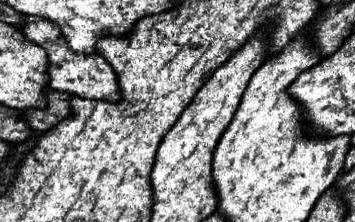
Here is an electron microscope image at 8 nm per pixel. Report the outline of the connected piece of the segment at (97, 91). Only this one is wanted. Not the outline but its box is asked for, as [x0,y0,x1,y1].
[23,16,121,102]

